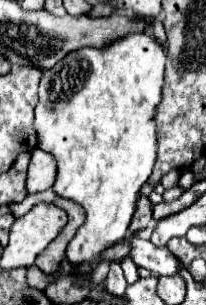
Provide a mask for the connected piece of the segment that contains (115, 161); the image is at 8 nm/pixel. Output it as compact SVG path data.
M143 32L117 40L103 50L81 48L59 60L49 72L43 72L33 128L37 132L37 148L49 152L57 162L57 178L53 184L55 194L77 202L85 210L85 222L67 246L67 262L77 270L81 270L83 264L89 264L93 270L95 262L101 260L101 252L125 238L139 200L141 184L151 176L157 154L157 128L153 116L161 102L165 56L165 50L155 38Z

